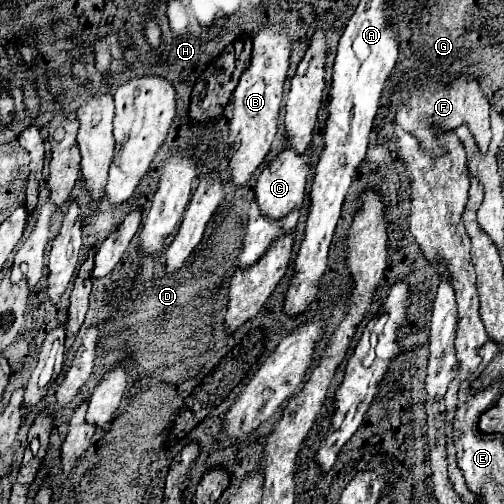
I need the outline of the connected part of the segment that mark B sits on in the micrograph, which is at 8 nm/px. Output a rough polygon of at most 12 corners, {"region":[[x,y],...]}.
{"region":[[286,26],[254,36],[234,90],[230,166],[242,186],[276,136]]}

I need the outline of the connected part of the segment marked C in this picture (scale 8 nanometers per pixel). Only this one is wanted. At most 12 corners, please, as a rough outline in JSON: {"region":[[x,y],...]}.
{"region":[[284,150],[260,172],[260,212],[272,220],[304,200],[312,150]]}

